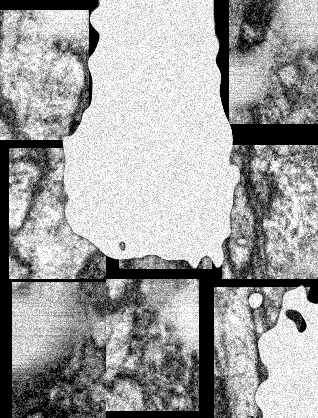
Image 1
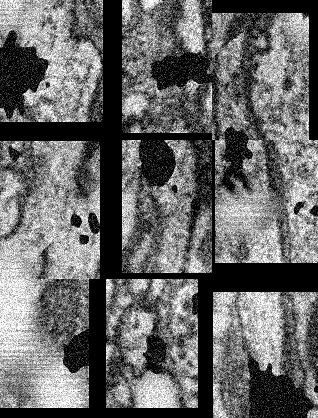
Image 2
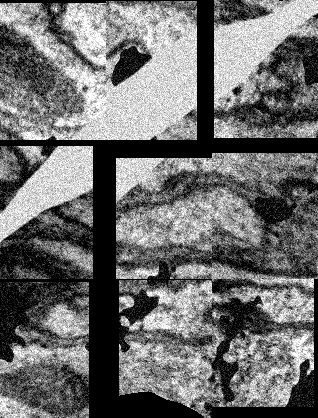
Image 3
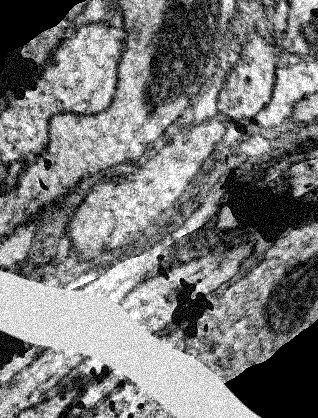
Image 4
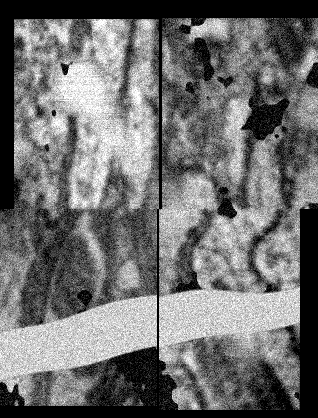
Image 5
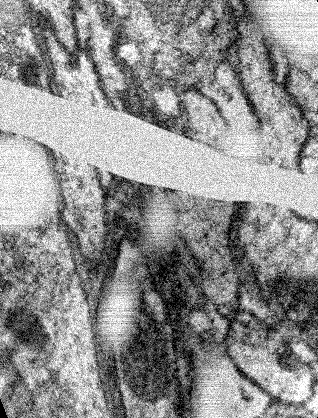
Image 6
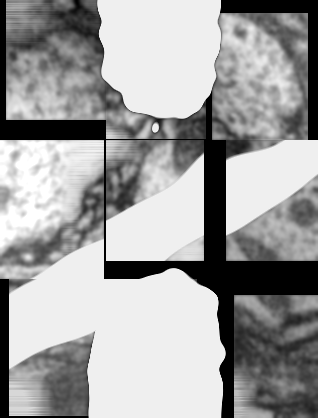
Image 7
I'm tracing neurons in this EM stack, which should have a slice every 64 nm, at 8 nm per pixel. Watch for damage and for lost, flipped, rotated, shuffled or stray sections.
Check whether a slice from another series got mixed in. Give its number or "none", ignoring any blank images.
7

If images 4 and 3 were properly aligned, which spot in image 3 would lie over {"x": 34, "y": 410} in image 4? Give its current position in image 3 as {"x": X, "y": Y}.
{"x": 291, "y": 288}

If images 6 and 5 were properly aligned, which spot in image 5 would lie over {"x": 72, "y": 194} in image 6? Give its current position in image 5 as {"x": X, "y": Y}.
{"x": 86, "y": 151}

